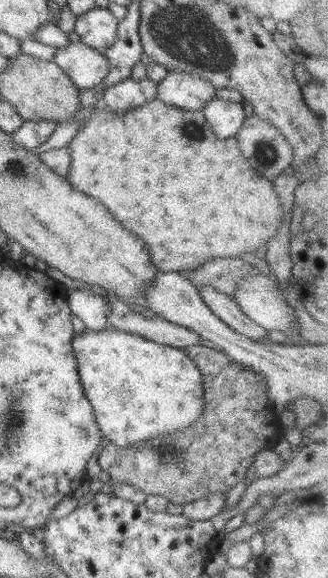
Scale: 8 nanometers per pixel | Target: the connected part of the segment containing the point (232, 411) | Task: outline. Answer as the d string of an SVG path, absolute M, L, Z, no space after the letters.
M188 345L182 350L198 365L202 373L205 412L202 412L201 425L196 422L190 428L140 442L138 446L122 448L110 442L100 452L98 462L112 482L131 484L141 488L147 495L160 495L170 503L185 505L208 494L227 493L236 484L245 483L246 472L254 464L256 454L262 448L271 448L276 440L282 438L282 424L268 399L267 380L261 373L246 369L245 365L207 346Z

